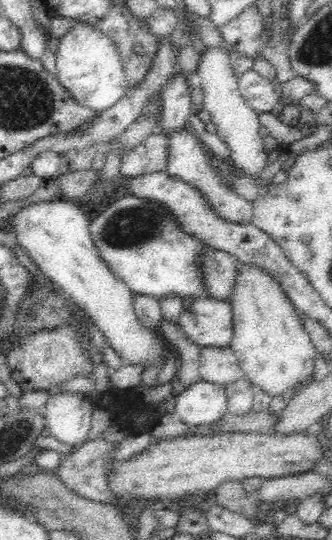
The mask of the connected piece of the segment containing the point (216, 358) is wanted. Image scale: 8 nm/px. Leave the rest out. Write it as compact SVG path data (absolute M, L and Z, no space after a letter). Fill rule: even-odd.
M231 346L200 348L198 366L200 379L209 383L227 384L245 379Z

